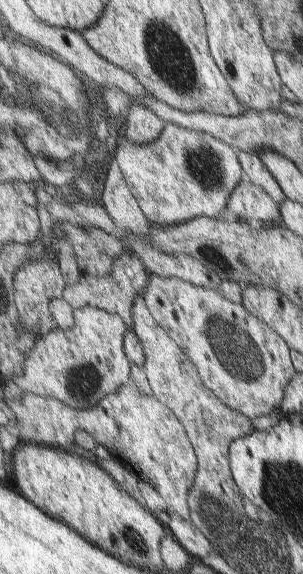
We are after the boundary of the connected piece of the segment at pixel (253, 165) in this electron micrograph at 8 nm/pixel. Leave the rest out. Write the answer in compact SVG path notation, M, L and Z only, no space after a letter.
M241 150L239 161L243 161L246 178L256 186L264 189L268 194L271 194L271 197L279 205L284 199L282 189L279 187L271 170L263 163L259 153L249 153Z

